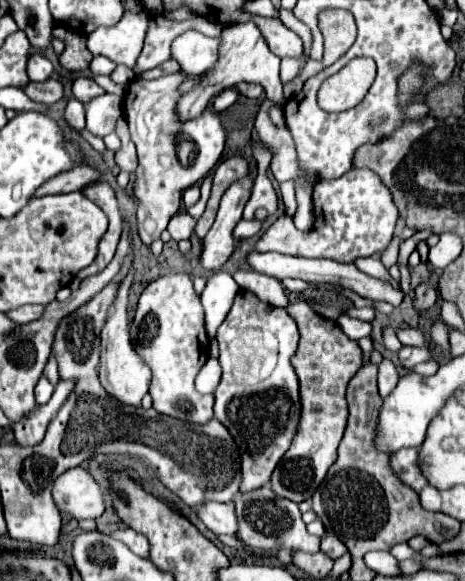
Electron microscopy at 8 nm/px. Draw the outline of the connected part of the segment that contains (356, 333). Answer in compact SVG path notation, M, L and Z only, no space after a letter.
M346 314L340 316L340 320L336 320L338 326L344 330L344 334L350 338L350 340L360 340L360 338L366 338L372 334L372 324L370 322L362 322L362 320L354 320Z

